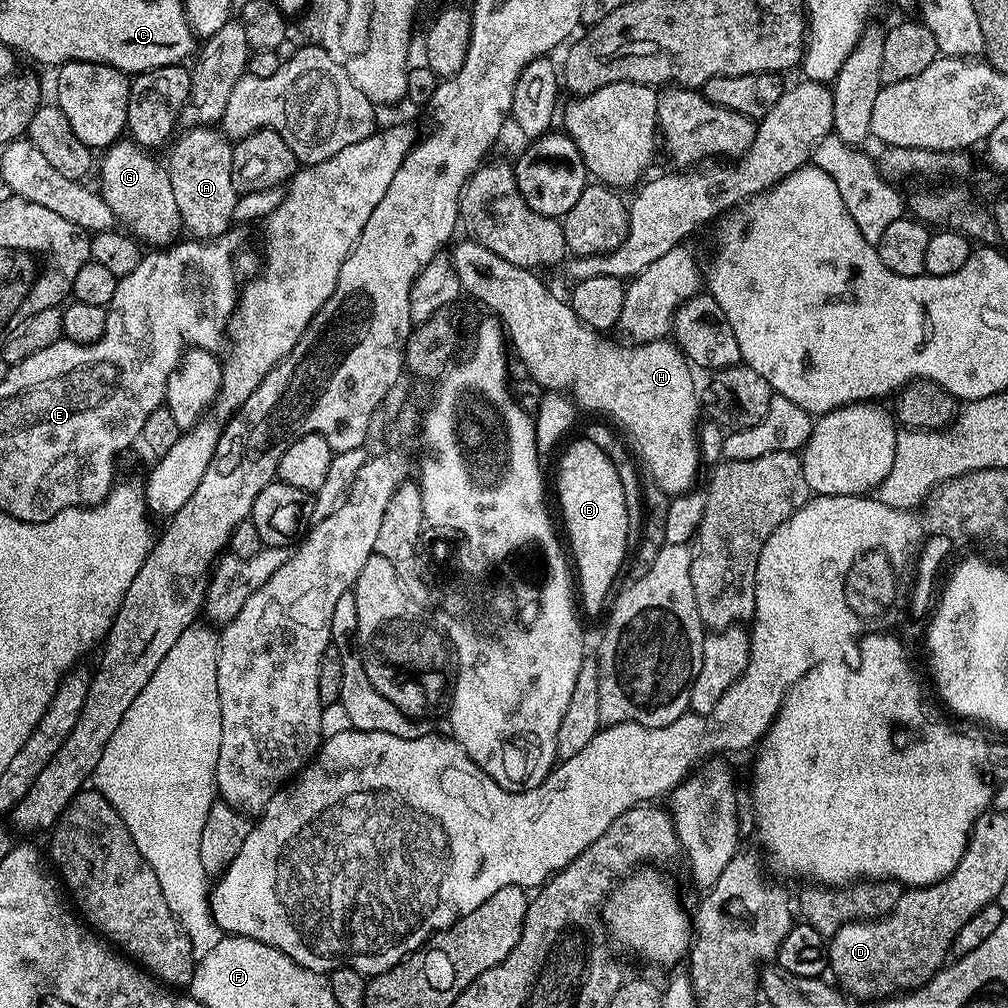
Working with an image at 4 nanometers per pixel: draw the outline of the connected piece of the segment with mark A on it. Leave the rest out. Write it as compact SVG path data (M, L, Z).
M212 126L190 128L183 134L185 136L180 141L177 139L171 145L171 148L173 147L172 153L169 154L168 160L166 159L166 167L170 174L170 187L174 190L174 198L178 201L180 223L186 229L187 235L197 240L211 242L216 237L225 235L231 229L228 227L234 224L238 199L234 178L232 177L232 149L234 144L224 135L223 131Z

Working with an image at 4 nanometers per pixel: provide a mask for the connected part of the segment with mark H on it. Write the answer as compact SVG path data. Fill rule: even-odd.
M464 238L464 241L457 246L456 249L450 252L452 257L452 265L454 270L458 274L458 282L460 283L461 289L465 293L468 292L477 300L480 304L485 304L489 308L491 315L495 319L499 320L505 333L507 339L510 341L511 351L514 353L514 356L517 356L518 359L524 363L524 368L526 371L532 375L532 380L536 384L541 384L541 389L551 390L554 392L568 393L571 396L571 399L575 401L581 409L584 408L588 412L601 412L604 417L609 421L617 420L618 423L624 427L623 435L629 436L632 439L631 447L634 449L636 447L635 455L638 457L640 455L639 463L642 465L644 463L643 471L649 472L652 475L652 480L661 488L662 491L668 492L669 497L682 496L686 492L693 491L697 487L696 484L696 475L700 472L700 464L702 465L702 457L700 454L700 442L698 439L698 425L701 423L702 417L700 417L700 400L696 397L696 380L692 377L692 372L694 373L693 365L690 363L687 356L676 347L675 343L671 339L665 338L663 340L652 340L648 344L637 344L633 343L632 348L623 348L620 344L615 344L612 340L607 340L609 337L607 335L596 332L592 328L588 328L585 324L581 324L578 314L574 314L571 303L567 299L559 300L556 296L551 296L548 293L548 288L539 280L537 273L530 268L519 268L514 266L514 262L506 262L506 258L498 258L498 254L494 254L490 250L486 250L486 246L482 246L476 240L471 238Z

